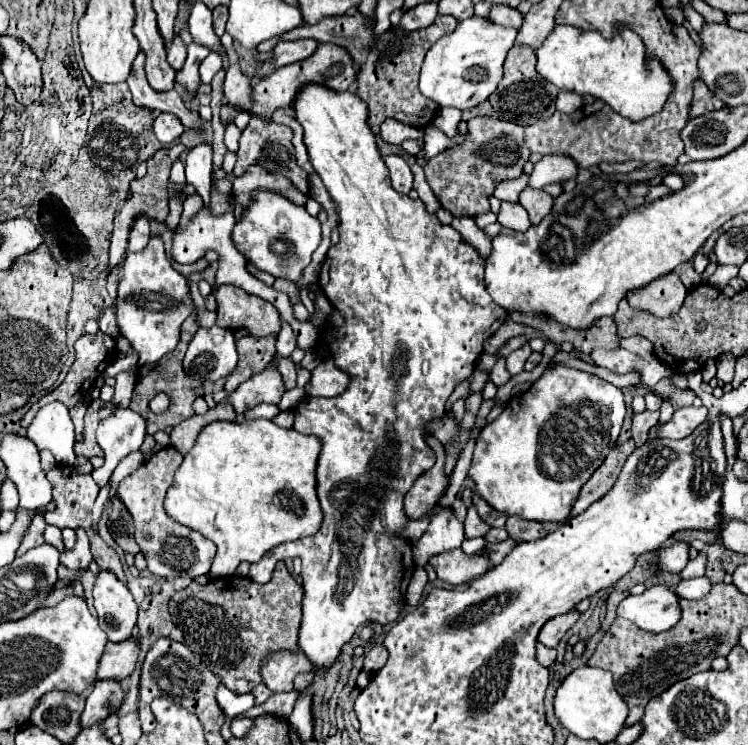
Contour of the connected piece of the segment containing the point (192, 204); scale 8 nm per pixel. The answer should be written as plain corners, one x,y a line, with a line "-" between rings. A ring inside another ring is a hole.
194,193
188,196
183,204
183,212
180,222
174,232
178,233
183,230
189,223
191,217
200,211
203,207
203,200
198,194

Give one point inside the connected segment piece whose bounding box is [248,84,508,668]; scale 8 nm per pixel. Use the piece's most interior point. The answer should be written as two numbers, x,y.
416,312

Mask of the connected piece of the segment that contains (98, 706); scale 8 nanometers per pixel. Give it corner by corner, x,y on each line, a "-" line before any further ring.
98,680
92,686
90,696
86,698
86,708
80,716
80,728
88,728
88,724
96,724
96,720
104,720
114,714
124,700
124,690
118,680

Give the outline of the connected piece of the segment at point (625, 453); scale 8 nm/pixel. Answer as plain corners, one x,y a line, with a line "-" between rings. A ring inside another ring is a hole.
628,440
624,444
616,444
610,450
610,454
602,462
602,466
584,484
576,504
572,508
572,516
578,516
580,512
584,512
592,502
600,500
600,496
604,496
604,492
608,492
608,488
612,488
612,484
616,482
616,476
620,474
620,468
624,466
624,460
630,456
630,452
634,448
636,448
634,440

